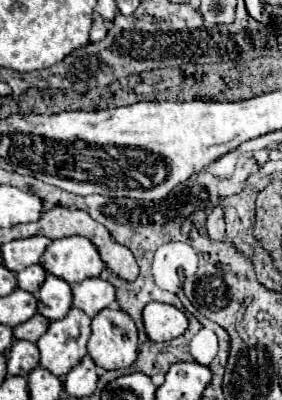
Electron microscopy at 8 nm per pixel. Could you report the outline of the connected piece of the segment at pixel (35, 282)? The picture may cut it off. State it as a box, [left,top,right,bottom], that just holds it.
[16,264,46,294]

